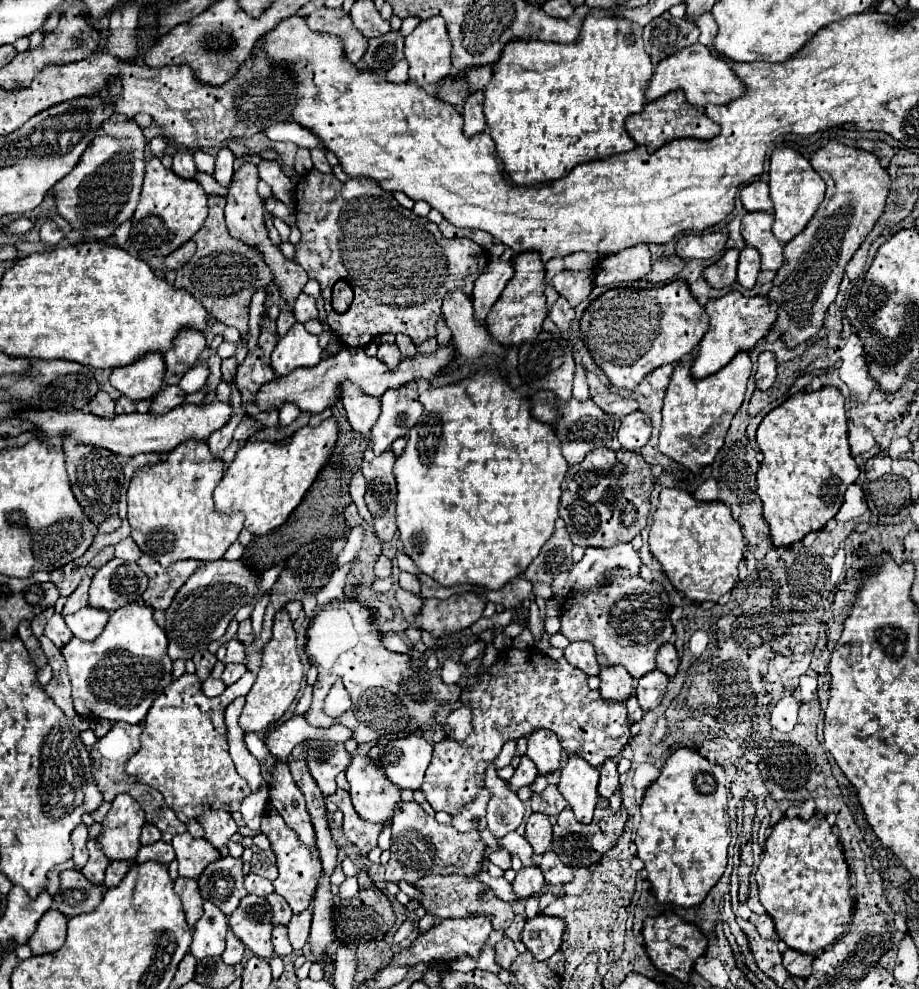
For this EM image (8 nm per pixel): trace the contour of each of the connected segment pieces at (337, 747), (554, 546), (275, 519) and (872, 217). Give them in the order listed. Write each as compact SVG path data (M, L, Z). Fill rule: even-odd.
M305 740L303 744L307 752L305 762L313 780L317 782L323 796L331 796L337 790L335 778L349 766L351 754L345 750L343 744L327 740Z
M559 518L555 522L553 536L545 542L539 556L529 564L529 568L523 572L523 576L529 582L551 584L555 580L555 576L559 576L561 572L565 572L573 566L571 550L573 550L573 542L569 540L569 534L565 532L565 524Z
M331 416L319 426L299 428L287 444L267 440L245 442L215 488L215 508L219 512L243 512L245 528L253 536L261 536L273 528L279 528L299 506L319 472L329 464L337 434L339 426Z
M837 140L819 148L811 156L811 166L825 180L827 194L805 230L785 244L785 262L781 270L777 270L769 292L769 298L777 302L779 314L773 330L781 330L781 338L789 348L803 344L823 326L827 308L837 296L845 266L883 214L891 186L891 178L875 154L843 146Z

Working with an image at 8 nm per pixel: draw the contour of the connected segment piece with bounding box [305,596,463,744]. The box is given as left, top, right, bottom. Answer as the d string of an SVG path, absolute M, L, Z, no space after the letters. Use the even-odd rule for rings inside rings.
M353 596L333 600L313 616L307 628L305 644L309 662L313 662L319 670L317 684L313 686L313 704L307 712L307 722L311 726L343 724L353 730L359 744L377 740L389 742L417 732L435 716L435 708L439 704L459 700L463 692L459 686L445 684L437 674L429 674L429 670L419 670L415 664L411 664L409 654L395 654L387 650L381 642L381 634L377 634L377 628L379 626L375 626L373 608L365 606ZM333 640L349 642L345 648L341 648L341 654L337 654L335 660ZM337 680L341 680L349 692L351 706L335 720L323 712L323 698Z

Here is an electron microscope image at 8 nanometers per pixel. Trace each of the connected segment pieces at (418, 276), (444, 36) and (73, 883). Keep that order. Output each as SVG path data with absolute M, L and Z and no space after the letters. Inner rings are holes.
M319 170L307 172L299 178L299 188L295 186L295 218L297 228L301 230L301 240L295 246L295 262L303 266L311 280L321 284L327 324L345 346L363 348L371 338L385 332L407 334L413 344L419 346L425 338L435 336L435 322L441 316L443 296L457 288L471 294L473 282L489 264L487 252L479 244L467 238L445 240L437 224L399 206L393 194L365 176L355 176L341 184L333 174L323 174ZM337 280L345 280L355 294L353 304L345 314L337 314L331 308L331 288Z
M441 16L421 20L405 38L405 58L409 62L409 80L417 86L429 86L445 80L451 70L451 40Z
M63 870L61 886L53 896L53 908L59 910L65 918L73 918L83 912L93 912L101 902L101 886L89 884L79 870Z

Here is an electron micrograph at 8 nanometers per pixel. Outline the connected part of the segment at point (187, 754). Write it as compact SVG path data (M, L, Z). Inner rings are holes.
M251 672L227 686L217 698L207 698L201 692L201 680L197 674L183 674L171 682L161 696L153 702L153 708L143 720L141 750L129 760L127 772L141 784L157 788L165 804L175 812L183 812L187 818L201 816L207 808L223 808L237 812L241 800L251 794L249 784L237 774L229 756L225 708L239 696L247 694L255 682Z

